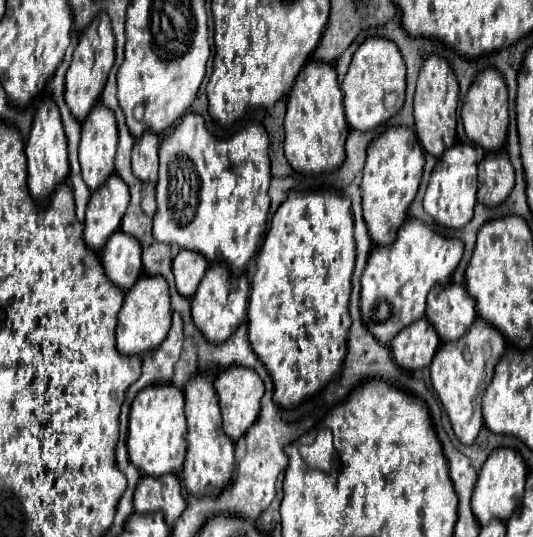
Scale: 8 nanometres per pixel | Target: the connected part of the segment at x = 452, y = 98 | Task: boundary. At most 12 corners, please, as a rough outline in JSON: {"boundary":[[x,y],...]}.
{"boundary":[[430,55],[414,95],[416,135],[426,153],[456,143],[458,81]]}

